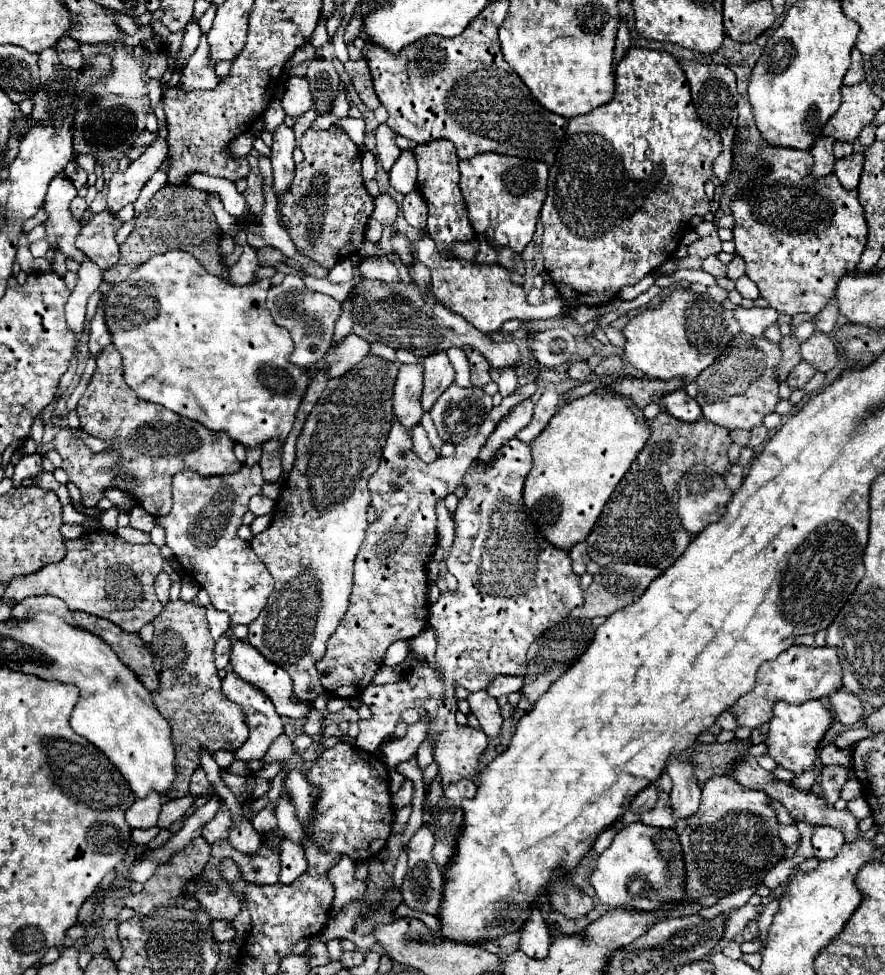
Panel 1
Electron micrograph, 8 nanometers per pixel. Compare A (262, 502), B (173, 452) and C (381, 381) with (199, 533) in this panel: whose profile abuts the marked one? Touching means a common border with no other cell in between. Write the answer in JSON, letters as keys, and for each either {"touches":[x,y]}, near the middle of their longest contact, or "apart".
{"A":{"touches":[250,498]},"B":{"touches":[196,473]},"C":{"touches":[269,574]}}

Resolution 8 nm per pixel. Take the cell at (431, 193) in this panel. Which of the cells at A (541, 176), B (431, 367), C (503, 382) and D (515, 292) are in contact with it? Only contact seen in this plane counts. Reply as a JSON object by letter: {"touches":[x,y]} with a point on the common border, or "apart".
{"A":{"touches":[463,198]},"B":"apart","C":"apart","D":{"touches":[436,246]}}

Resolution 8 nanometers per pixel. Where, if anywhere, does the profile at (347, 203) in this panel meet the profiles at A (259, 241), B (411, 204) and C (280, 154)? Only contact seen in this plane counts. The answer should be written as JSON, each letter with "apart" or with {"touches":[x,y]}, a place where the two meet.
{"A":{"touches":[298,250]},"B":"apart","C":{"touches":[290,184]}}

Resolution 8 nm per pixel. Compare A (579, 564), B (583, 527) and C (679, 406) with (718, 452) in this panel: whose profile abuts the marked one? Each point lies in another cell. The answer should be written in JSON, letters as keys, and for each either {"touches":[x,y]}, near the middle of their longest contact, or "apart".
{"A":{"touches":[587,551]},"B":{"touches":[621,479]},"C":{"touches":[679,419]}}

